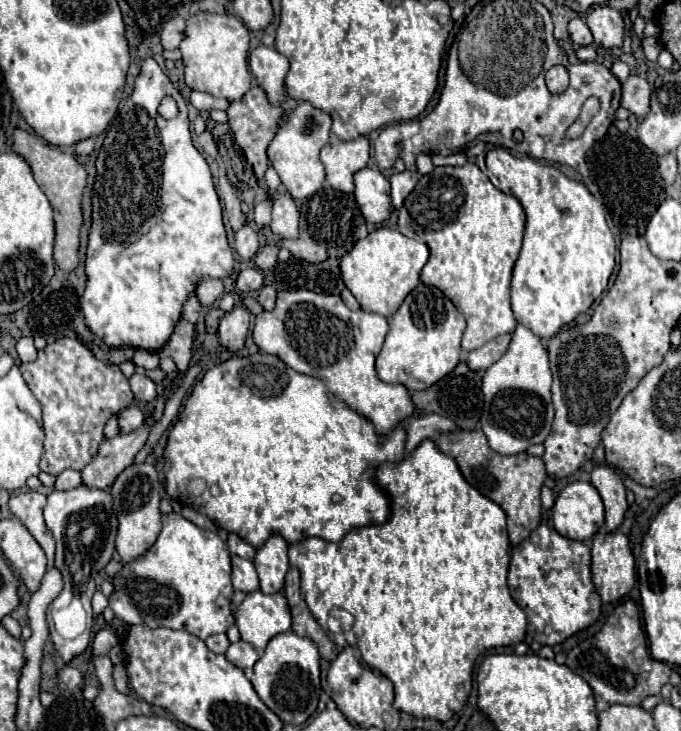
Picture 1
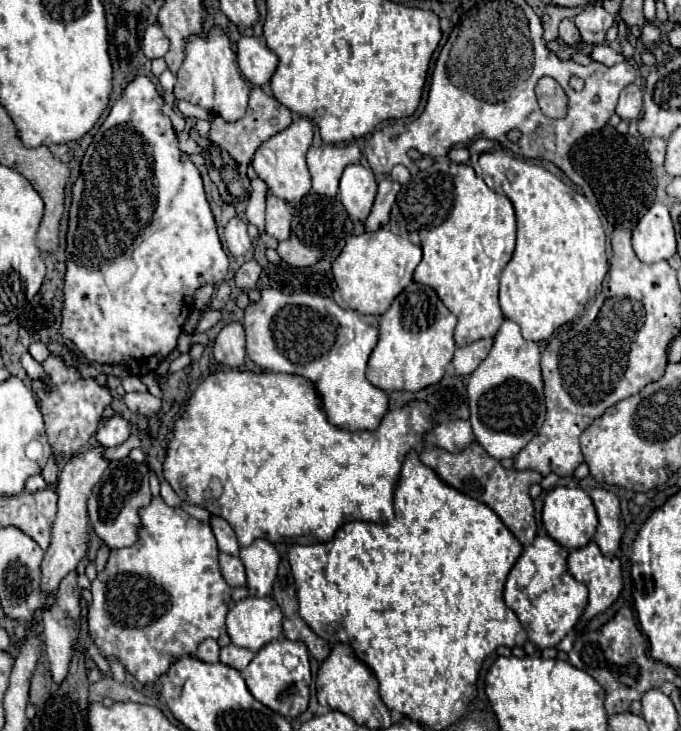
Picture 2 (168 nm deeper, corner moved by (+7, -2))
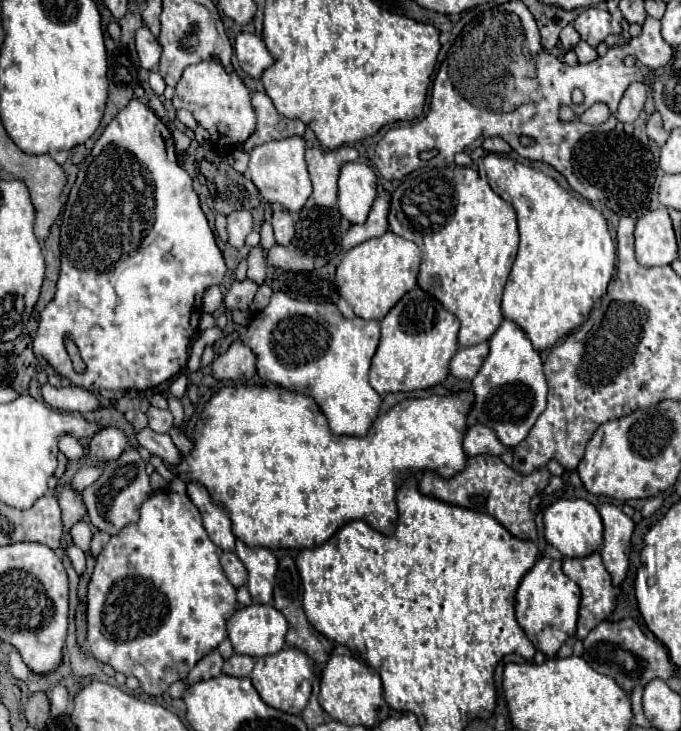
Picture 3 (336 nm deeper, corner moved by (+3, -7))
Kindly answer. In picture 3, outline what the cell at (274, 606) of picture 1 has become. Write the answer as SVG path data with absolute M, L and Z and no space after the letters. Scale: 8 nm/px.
M271 605L239 607L227 621L227 633L235 653L257 659L283 649L287 619Z

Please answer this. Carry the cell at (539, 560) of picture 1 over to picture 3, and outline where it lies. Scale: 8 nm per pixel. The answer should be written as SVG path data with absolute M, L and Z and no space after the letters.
M539 557L537 563L521 579L519 589L515 593L517 621L537 651L545 653L547 657L555 657L559 647L575 635L579 601L581 591L571 579L567 579L567 575L563 575L561 561Z

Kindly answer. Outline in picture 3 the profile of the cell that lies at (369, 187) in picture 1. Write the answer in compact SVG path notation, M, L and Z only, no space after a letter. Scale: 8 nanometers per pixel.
M353 161L341 167L339 211L349 223L365 223L377 197L377 175L365 163Z

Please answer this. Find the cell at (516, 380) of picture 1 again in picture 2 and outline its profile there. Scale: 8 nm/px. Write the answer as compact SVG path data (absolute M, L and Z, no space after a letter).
M503 320L489 356L469 376L467 396L477 442L497 460L513 458L539 432L545 420L545 396L539 368L539 348L521 336L513 320Z

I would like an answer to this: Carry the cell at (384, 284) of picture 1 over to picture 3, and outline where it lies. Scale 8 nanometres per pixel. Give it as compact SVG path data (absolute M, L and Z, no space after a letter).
M387 231L377 239L369 239L345 253L337 267L337 288L340 297L345 299L357 317L381 321L387 311L417 285L417 273L421 265L421 249Z

